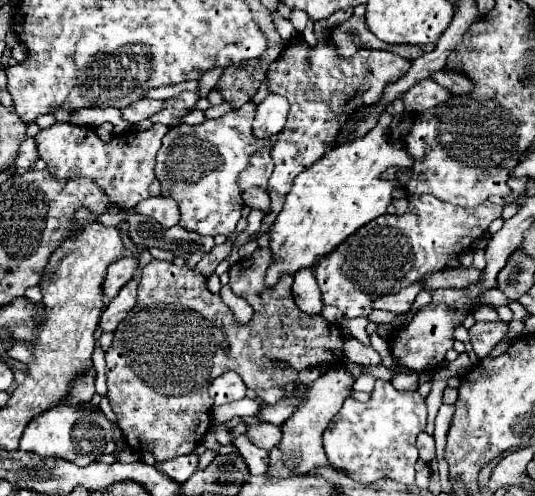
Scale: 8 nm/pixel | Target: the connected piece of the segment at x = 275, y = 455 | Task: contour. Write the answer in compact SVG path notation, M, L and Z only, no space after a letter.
M342 363L326 371L324 375L320 375L314 383L296 387L296 393L304 393L304 397L300 399L300 405L290 415L290 419L282 423L282 435L284 435L282 441L278 443L278 447L270 451L270 469L268 469L270 477L306 475L316 465L328 465L328 459L322 447L322 435L330 425L332 417L340 411L342 403L352 395L352 385L354 385L354 377Z

